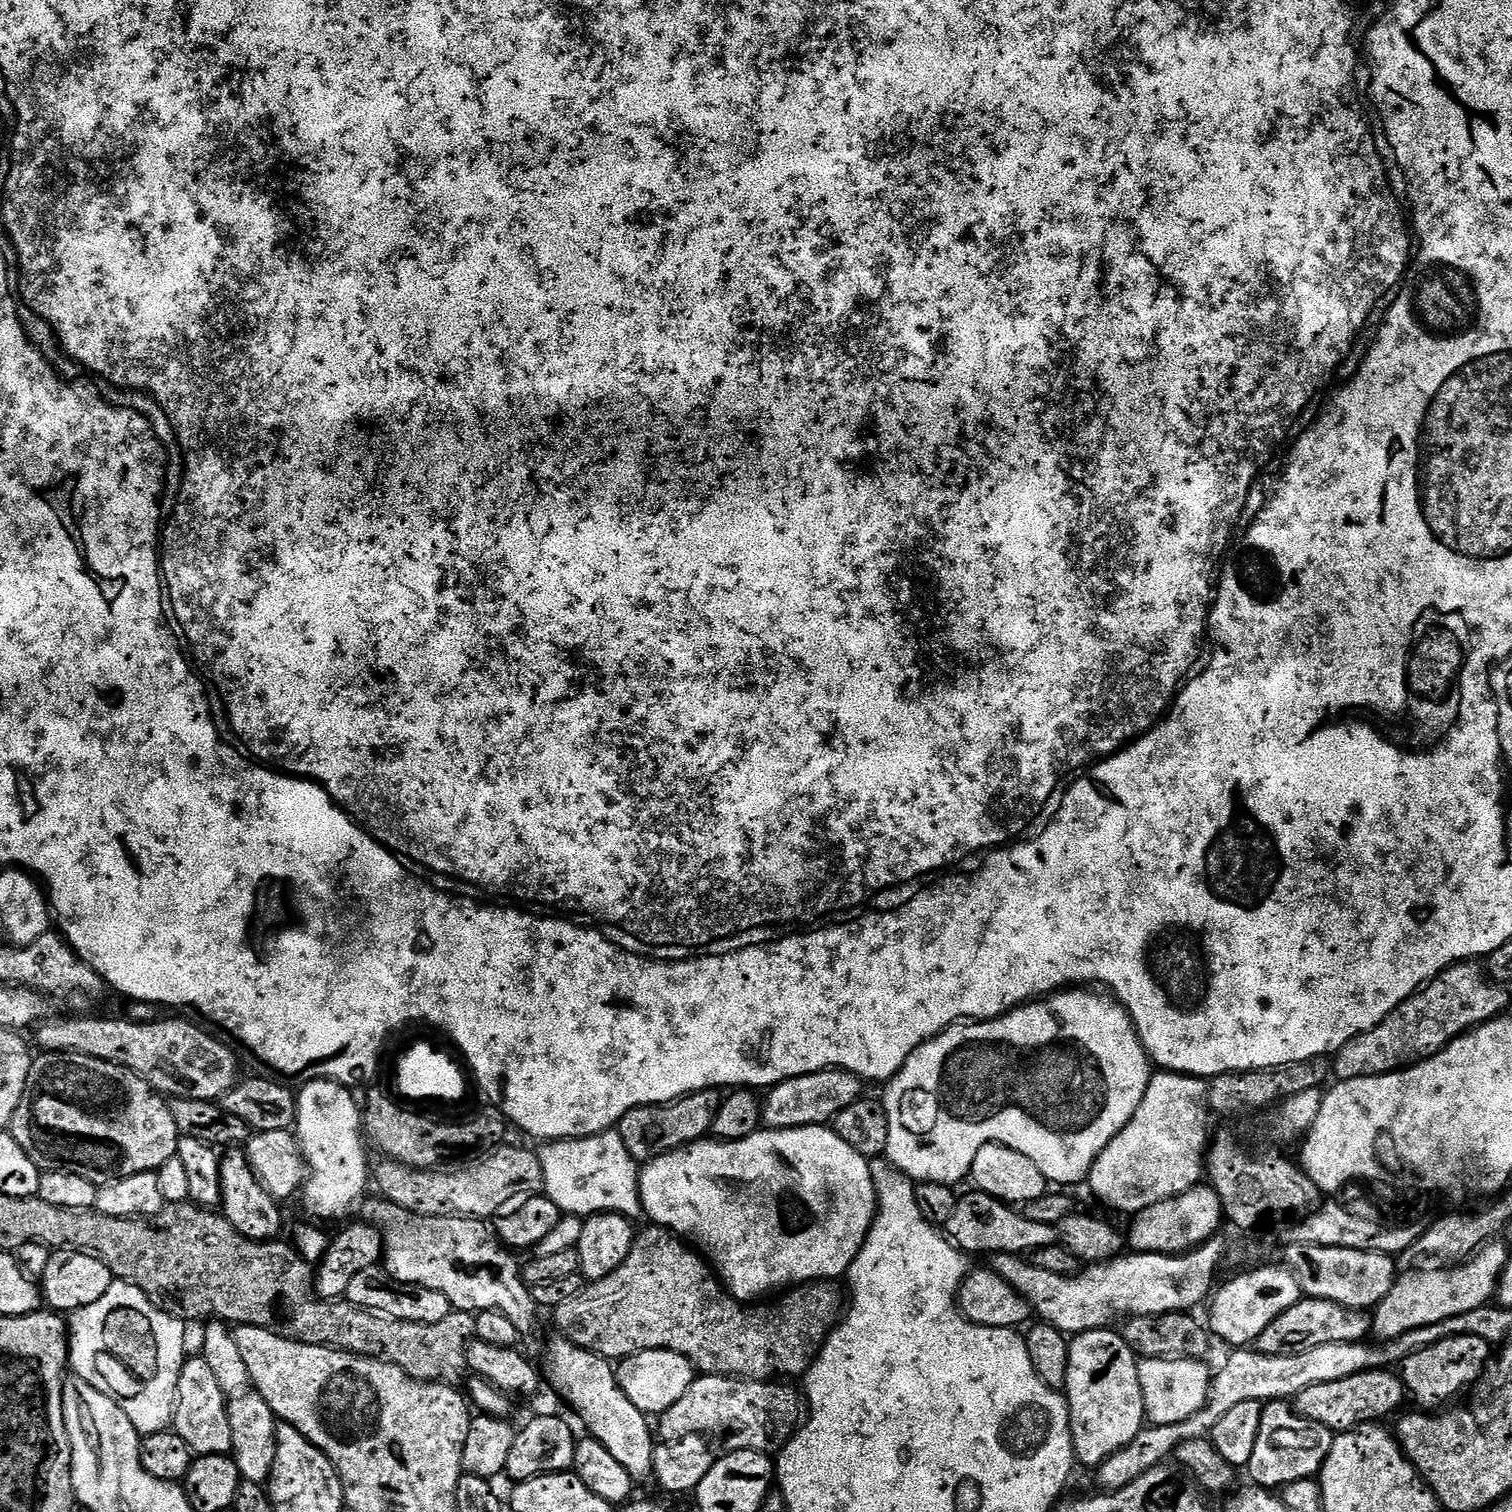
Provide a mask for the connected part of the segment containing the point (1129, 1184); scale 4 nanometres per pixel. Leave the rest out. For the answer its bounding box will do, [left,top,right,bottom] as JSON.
[1088,1070,1210,1216]

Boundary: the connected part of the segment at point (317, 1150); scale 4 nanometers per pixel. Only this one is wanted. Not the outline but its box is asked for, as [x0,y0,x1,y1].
[294,1080,370,1221]

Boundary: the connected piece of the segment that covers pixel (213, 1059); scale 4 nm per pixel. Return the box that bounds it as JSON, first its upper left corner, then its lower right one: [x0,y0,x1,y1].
[35,1014,241,1102]

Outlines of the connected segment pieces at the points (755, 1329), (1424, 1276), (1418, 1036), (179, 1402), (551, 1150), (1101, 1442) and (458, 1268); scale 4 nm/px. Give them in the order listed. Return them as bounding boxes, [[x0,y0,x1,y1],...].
[[554,1226,846,1381],[1371,1242,1510,1341],[1335,962,1509,1080],[174,1359,231,1456],[537,1130,641,1218],[1062,1326,1146,1470],[367,1198,538,1334]]

